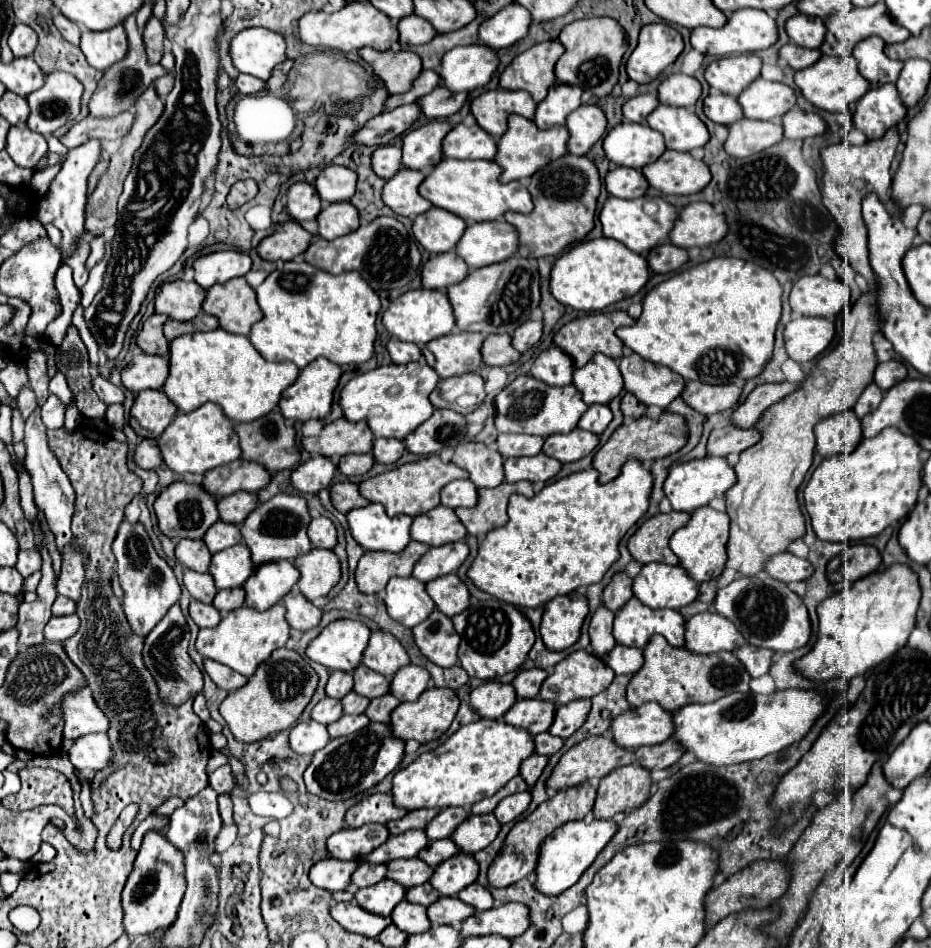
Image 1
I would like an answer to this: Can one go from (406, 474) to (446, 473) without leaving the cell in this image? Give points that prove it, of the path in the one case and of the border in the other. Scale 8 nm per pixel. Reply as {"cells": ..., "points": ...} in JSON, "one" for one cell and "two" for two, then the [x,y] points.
{"cells":"one","points":[[426,488]]}

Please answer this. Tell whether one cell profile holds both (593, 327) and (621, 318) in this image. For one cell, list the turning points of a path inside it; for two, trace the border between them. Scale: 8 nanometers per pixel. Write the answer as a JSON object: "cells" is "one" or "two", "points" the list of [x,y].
{"cells":"one","points":[[608,318]]}

